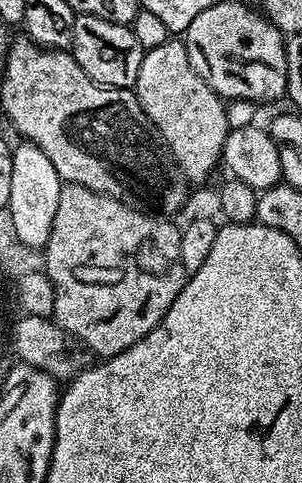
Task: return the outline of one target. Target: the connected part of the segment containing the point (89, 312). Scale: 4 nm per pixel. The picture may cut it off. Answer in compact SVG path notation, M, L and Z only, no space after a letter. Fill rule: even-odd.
M65 185L46 245L46 273L54 284L56 325L89 351L92 349L100 354L96 356L120 354L145 338L166 316L170 304L174 304L186 281L182 268L180 230L172 222L175 221L152 212L135 210L133 206L85 186Z

